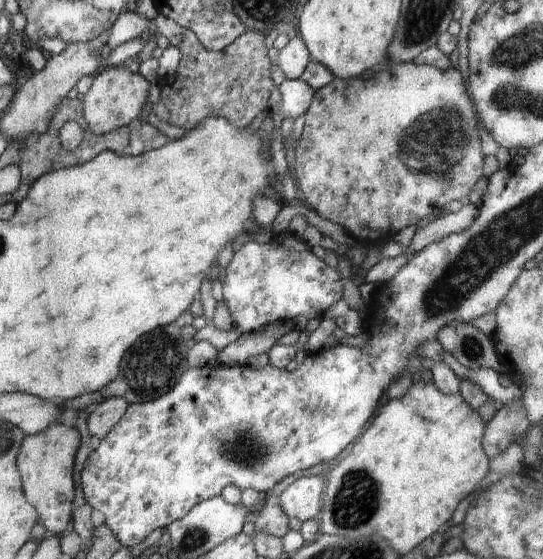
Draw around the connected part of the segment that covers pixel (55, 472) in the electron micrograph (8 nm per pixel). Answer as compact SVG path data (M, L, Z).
M50 424L46 432L26 436L22 442L22 454L18 454L18 470L26 480L25 498L36 508L38 522L46 529L46 534L60 537L60 532L66 530L72 514L72 500L74 500L74 484L72 484L72 468L74 456L80 446L80 434L75 427L64 424Z

